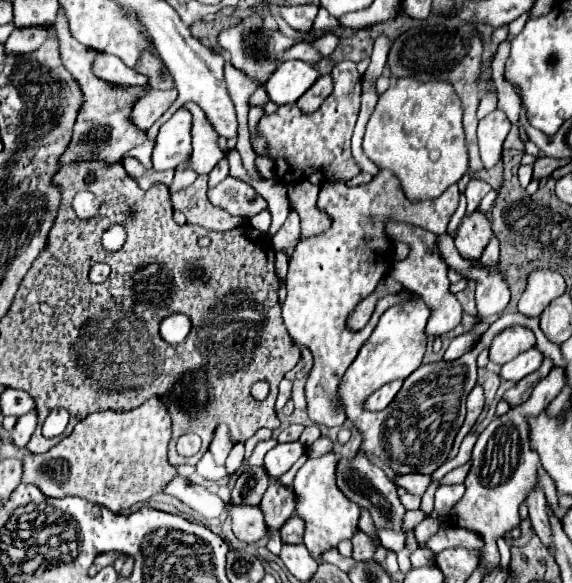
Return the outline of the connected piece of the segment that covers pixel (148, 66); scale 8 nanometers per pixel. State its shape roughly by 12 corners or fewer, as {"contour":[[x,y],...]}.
{"contour":[[148,52],[138,58],[136,72],[150,76],[150,86],[172,88],[172,78],[160,80],[160,62]]}

